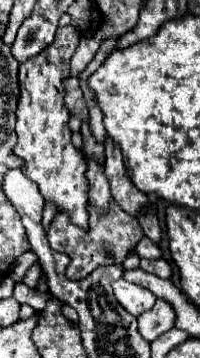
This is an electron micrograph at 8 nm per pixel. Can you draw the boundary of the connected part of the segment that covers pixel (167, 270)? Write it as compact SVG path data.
M163 258L159 260L141 260L141 270L145 272L151 272L151 274L157 274L159 278L169 278L171 276L171 264Z

